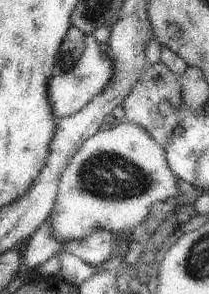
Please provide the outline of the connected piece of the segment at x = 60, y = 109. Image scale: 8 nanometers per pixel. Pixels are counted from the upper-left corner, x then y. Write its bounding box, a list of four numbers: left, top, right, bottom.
[47,34,114,119]

